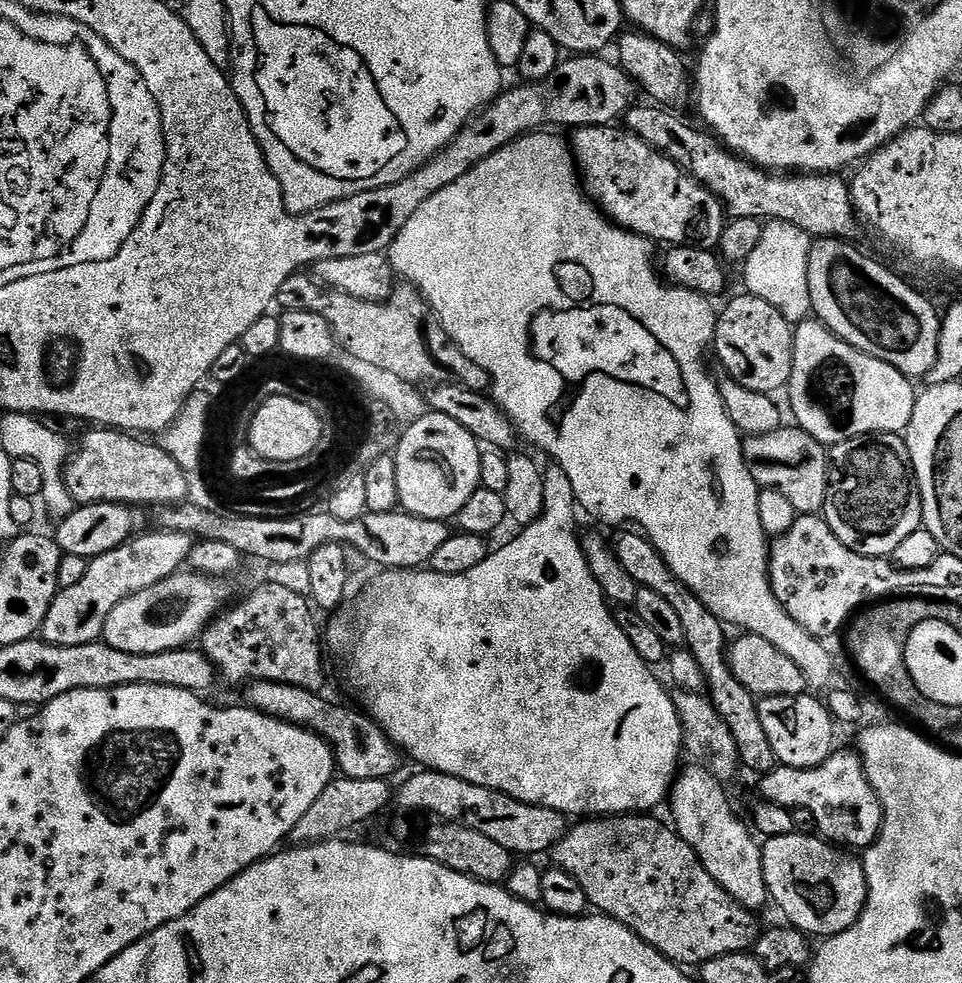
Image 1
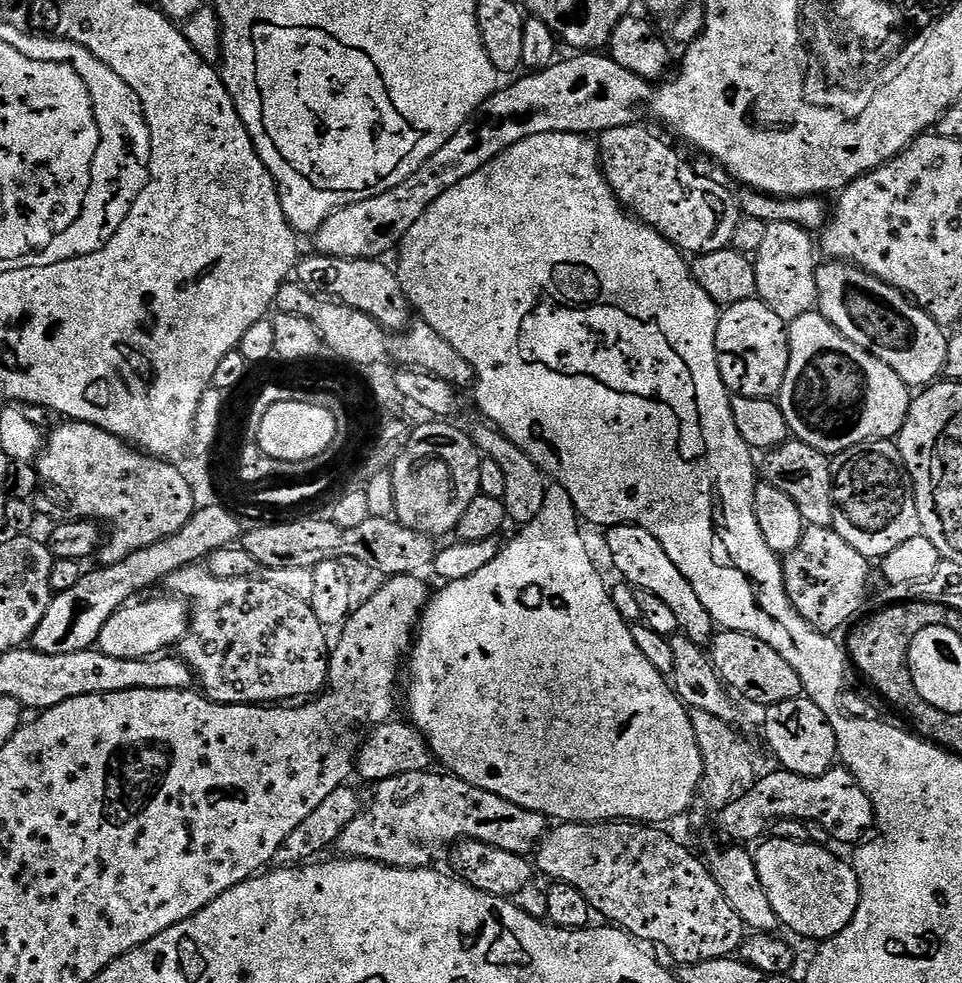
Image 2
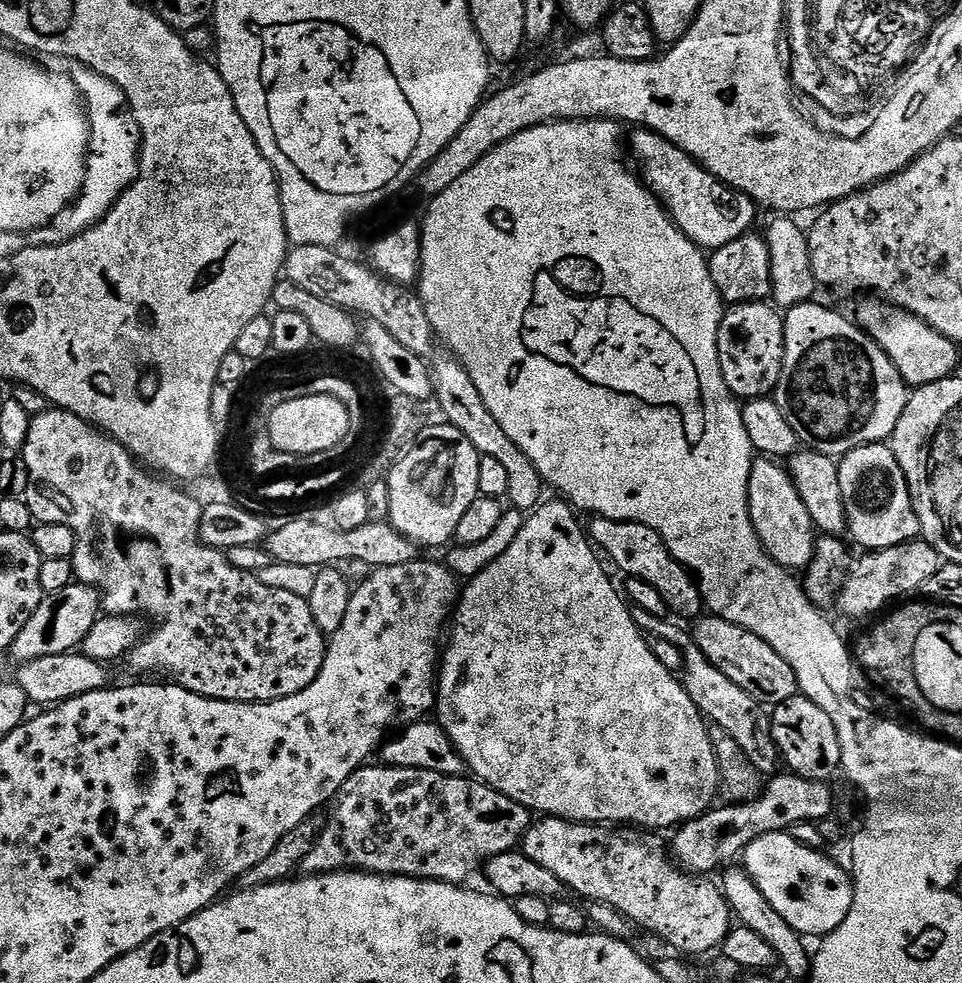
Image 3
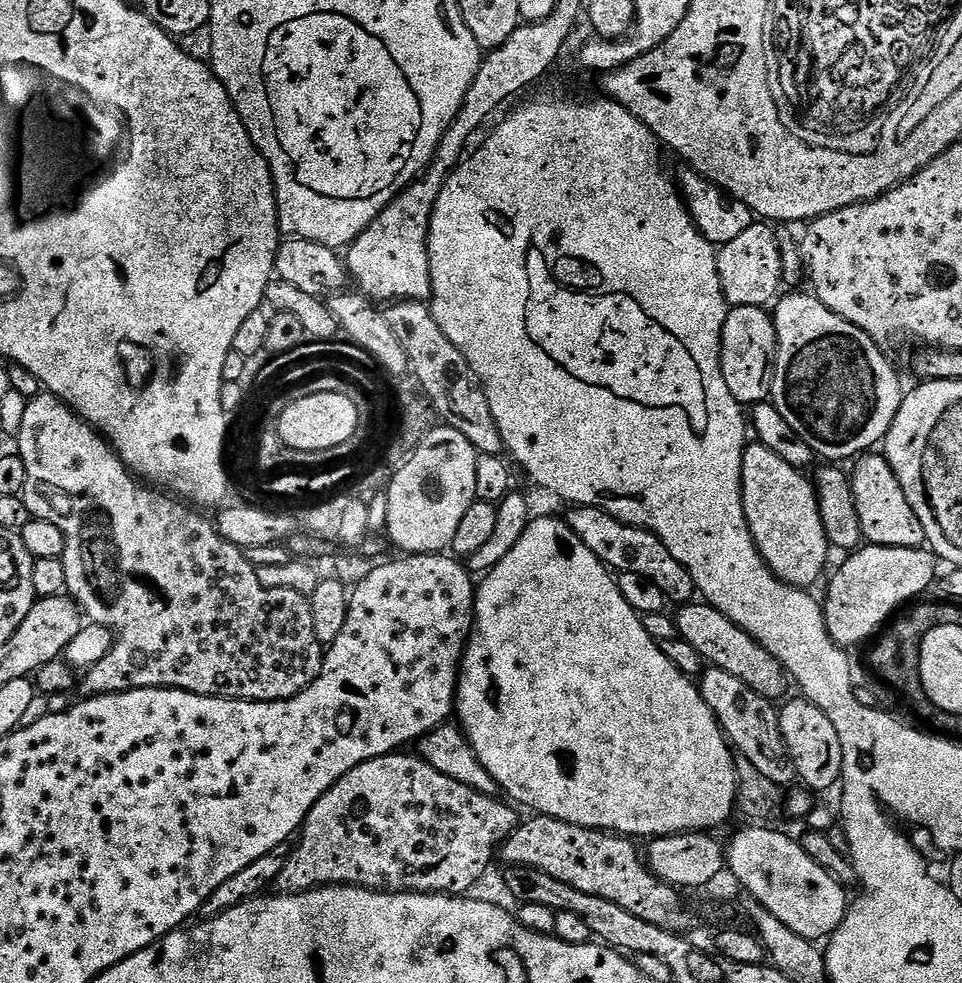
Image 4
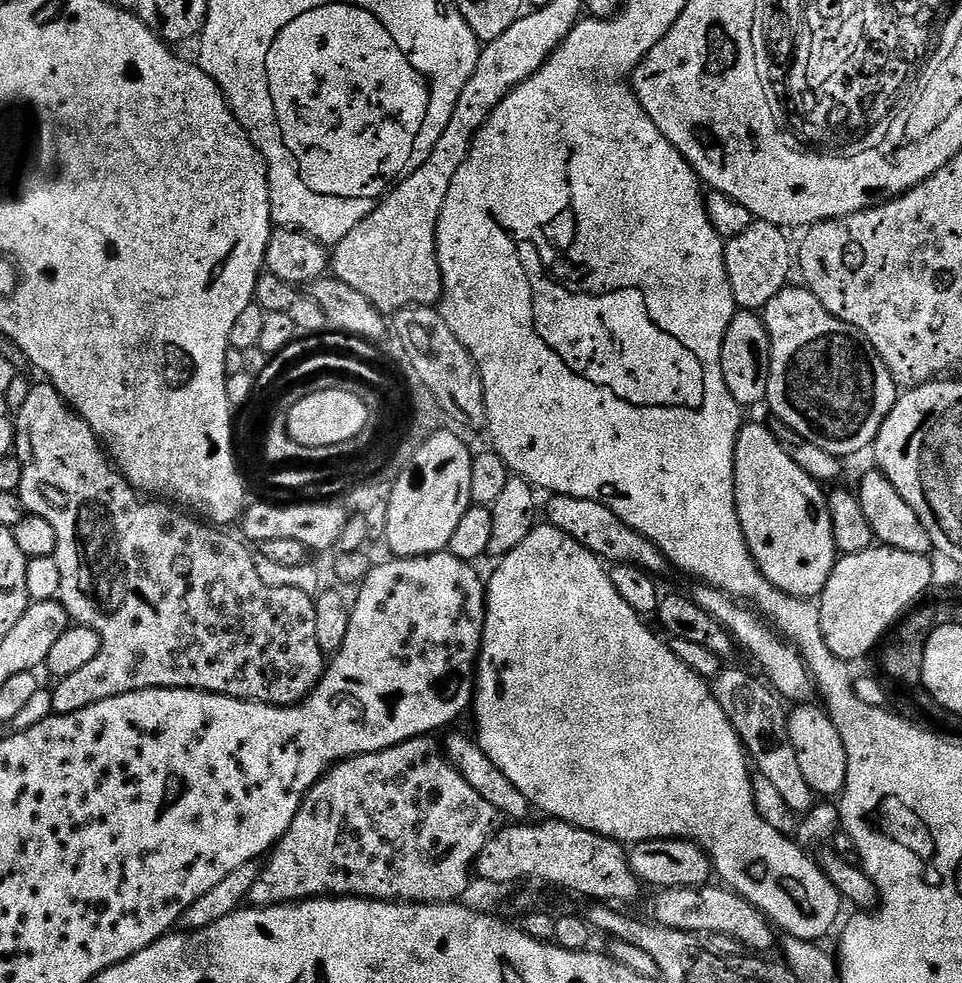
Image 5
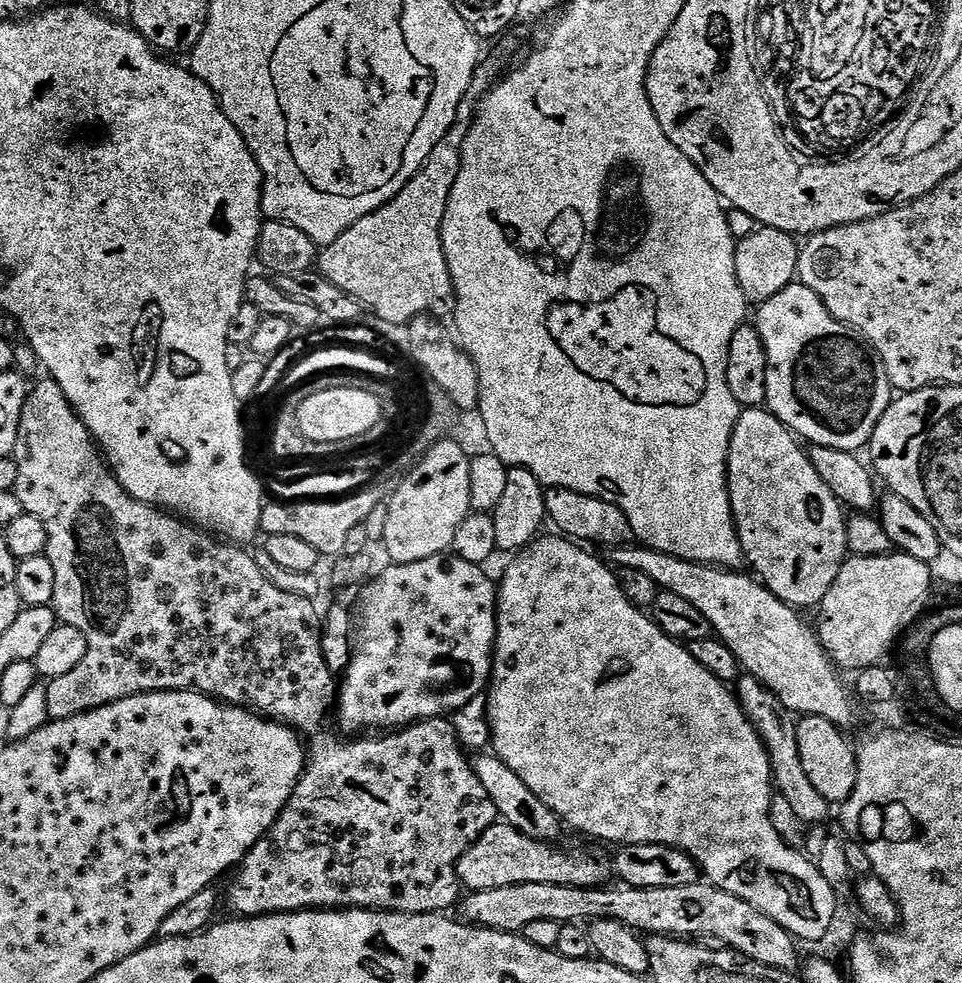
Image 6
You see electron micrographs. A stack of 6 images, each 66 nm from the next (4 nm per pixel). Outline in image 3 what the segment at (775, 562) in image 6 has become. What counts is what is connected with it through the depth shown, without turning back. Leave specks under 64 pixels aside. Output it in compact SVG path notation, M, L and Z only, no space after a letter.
M772 458L753 459L748 487L748 509L754 522L754 530L769 556L785 570L807 569L816 549L818 529L810 518L810 510L806 510L806 502L802 502L802 494L798 494L796 483L788 475L783 463Z

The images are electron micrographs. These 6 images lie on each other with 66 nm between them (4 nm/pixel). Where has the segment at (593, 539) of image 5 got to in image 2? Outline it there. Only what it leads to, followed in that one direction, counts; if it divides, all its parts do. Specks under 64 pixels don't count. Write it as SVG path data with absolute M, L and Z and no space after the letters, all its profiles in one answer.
M618 524L609 527L607 532L608 552L612 555L612 564L626 579L637 580L643 591L658 594L658 598L662 598L666 606L676 611L681 629L689 636L707 637L713 631L714 623L702 604L702 598L698 598L698 593L694 586L690 586L686 574L682 574L682 570L678 570L678 566L670 562L670 554L662 550L662 542L658 542L658 538L650 534L650 530L639 528L637 524Z

